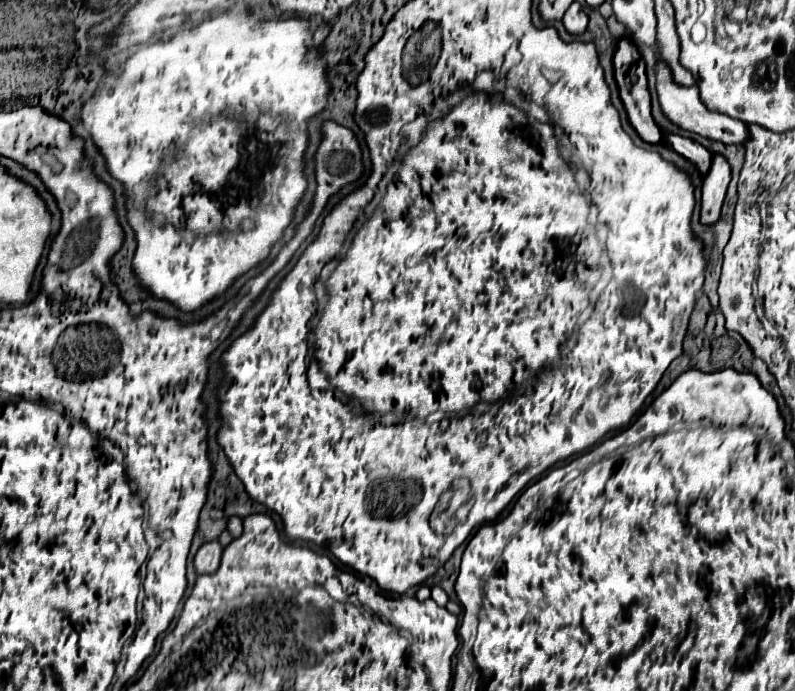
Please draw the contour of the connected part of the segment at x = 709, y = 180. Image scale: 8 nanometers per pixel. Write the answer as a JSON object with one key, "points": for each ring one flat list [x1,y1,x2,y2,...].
{"points":[[716,154,712,168,702,182,702,208,700,208,702,224,714,226,718,222,728,182,730,182,730,166,720,154]]}

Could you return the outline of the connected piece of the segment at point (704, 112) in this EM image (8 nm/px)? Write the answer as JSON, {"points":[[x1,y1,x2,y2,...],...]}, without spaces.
{"points":[[664,62,656,64,656,74,658,74,660,108,662,108,662,114,672,124,676,124,682,130,688,130,688,132,694,132,694,134,700,134,704,138,718,140,718,142,724,142,724,144,744,144,748,140,748,124,746,122,740,122,736,118,728,118,726,114,708,110,704,106,704,102,700,100,698,88,684,88,684,86,678,86,678,84,672,82,672,76,668,74,668,66]]}

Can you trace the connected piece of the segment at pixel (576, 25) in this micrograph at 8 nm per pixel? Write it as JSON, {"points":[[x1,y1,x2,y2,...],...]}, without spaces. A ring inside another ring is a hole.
{"points":[[574,2,574,4,566,10,562,22,564,22,564,28,566,28,570,34,582,34,582,32,586,30,588,16,586,16,584,10,580,8,580,4]]}

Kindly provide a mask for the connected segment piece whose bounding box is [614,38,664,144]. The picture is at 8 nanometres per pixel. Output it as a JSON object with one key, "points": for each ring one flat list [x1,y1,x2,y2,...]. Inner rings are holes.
{"points":[[622,38,618,42,618,50,614,56,614,68,616,68,616,82,620,88,620,98,626,106,628,112,628,120,634,126,634,130,638,132,638,136,648,142,648,144,664,144,664,134,662,130,654,124,652,114,650,114,650,94,648,94,648,86,646,86,646,70,644,70,644,60,638,54,638,48,632,46,630,40]]}

